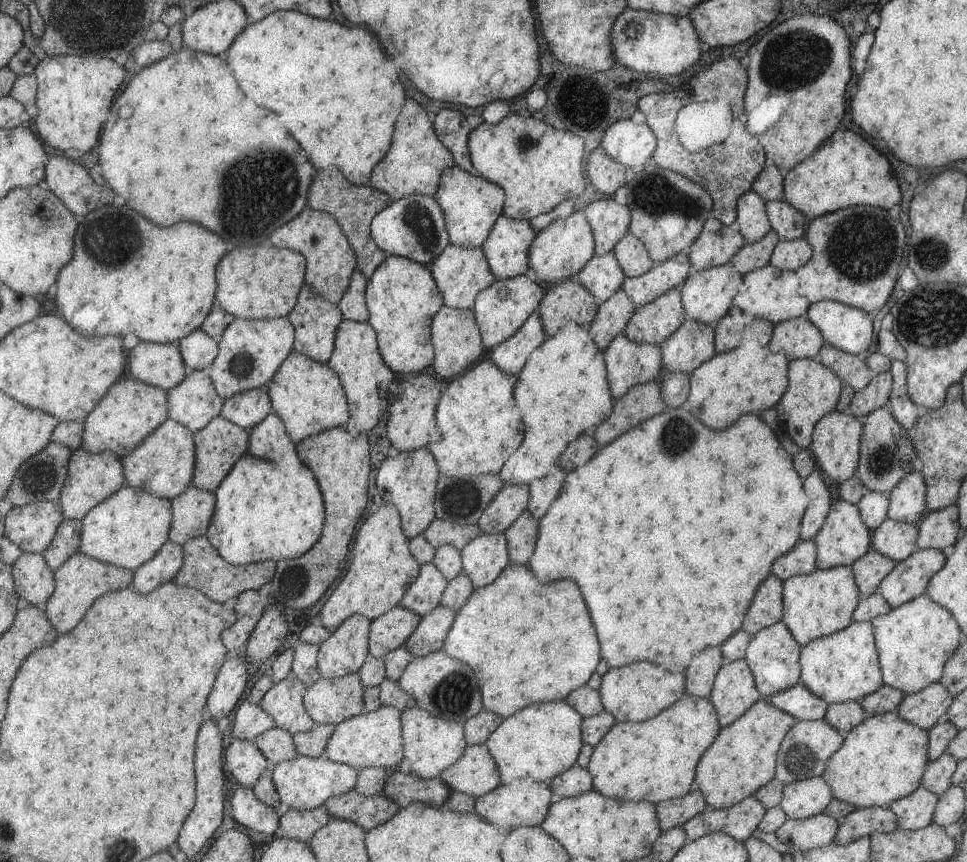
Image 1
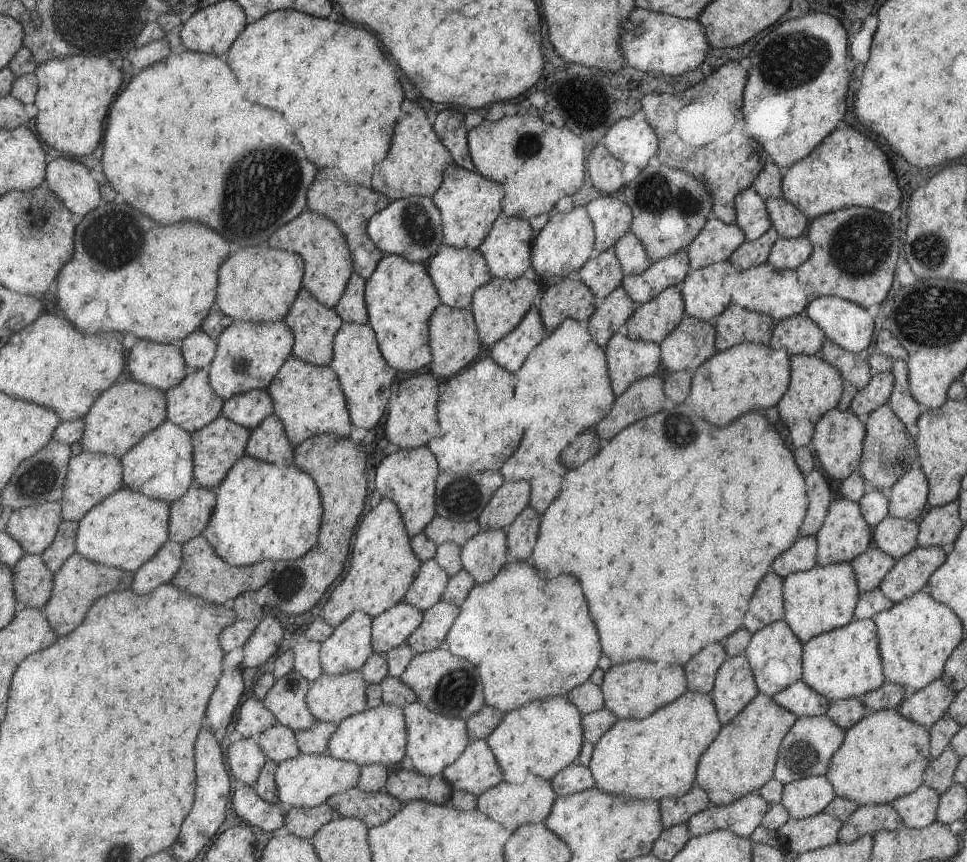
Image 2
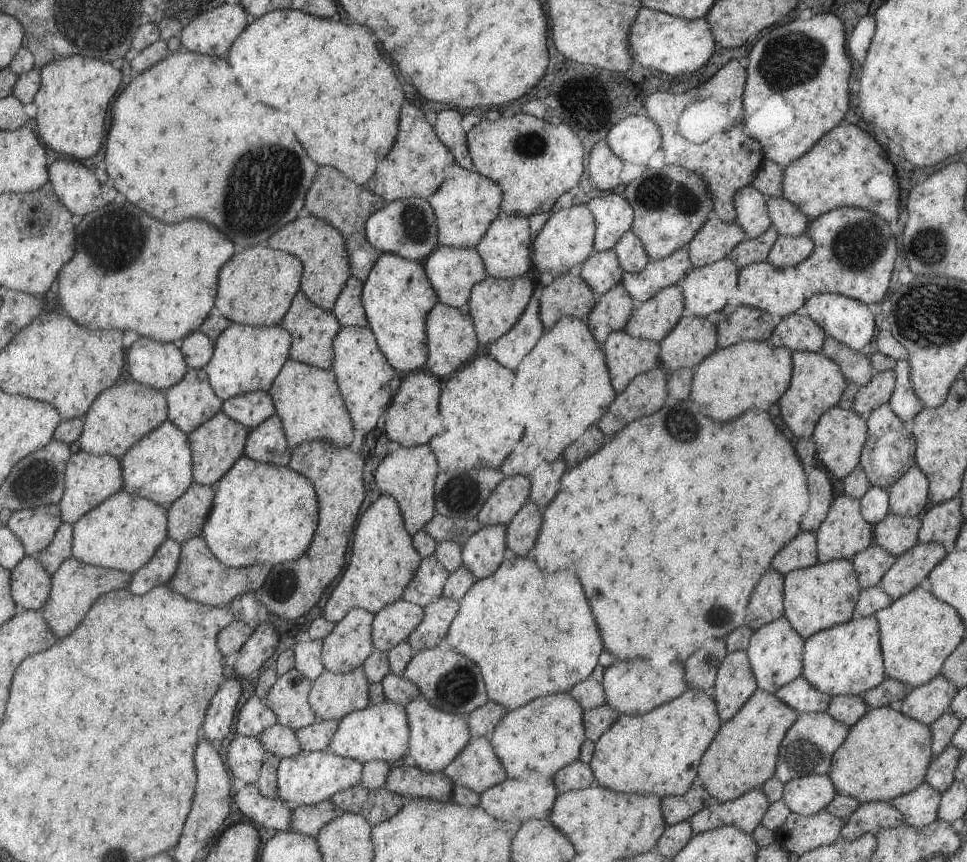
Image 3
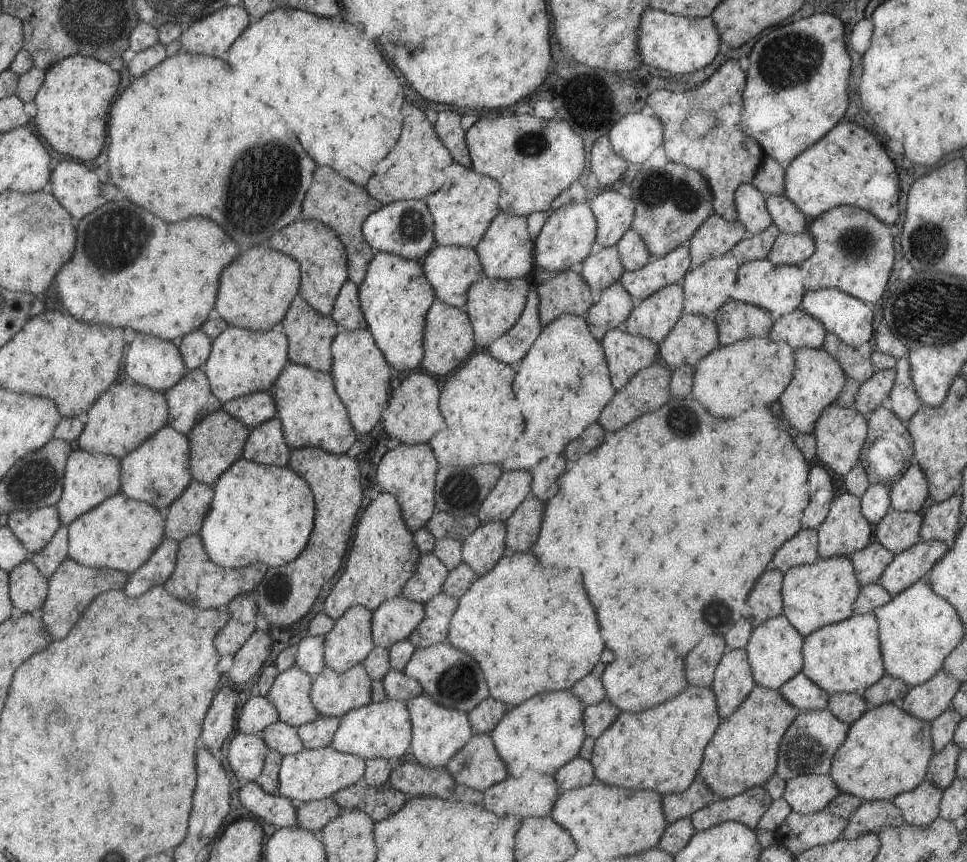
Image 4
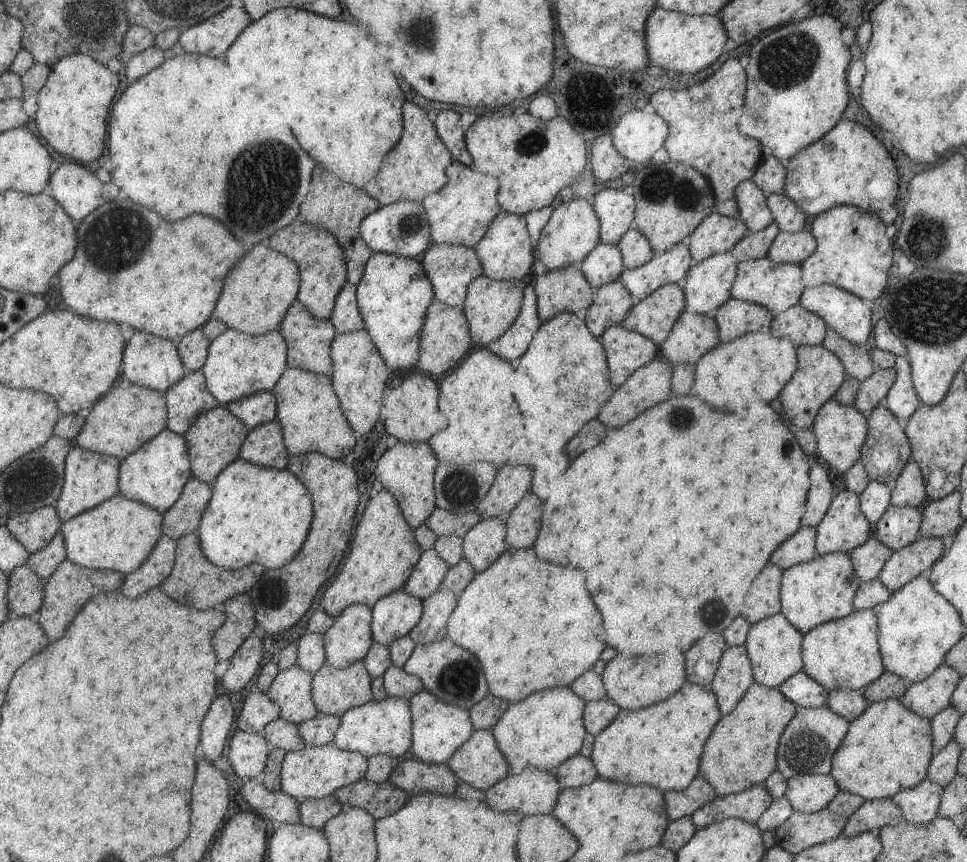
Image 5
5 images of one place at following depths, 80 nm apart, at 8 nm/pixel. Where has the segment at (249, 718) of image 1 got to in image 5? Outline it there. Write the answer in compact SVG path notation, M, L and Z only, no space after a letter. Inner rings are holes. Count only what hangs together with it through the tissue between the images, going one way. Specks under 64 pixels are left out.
M254 688L243 702L237 726L241 731L264 735L266 726L279 716L277 703L268 694Z

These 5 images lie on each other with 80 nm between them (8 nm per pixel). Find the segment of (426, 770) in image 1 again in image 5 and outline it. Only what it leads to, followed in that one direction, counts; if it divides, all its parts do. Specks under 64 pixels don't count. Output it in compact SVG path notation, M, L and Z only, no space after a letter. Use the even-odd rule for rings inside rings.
M423 688L409 698L408 705L412 722L410 752L413 758L422 760L424 763L445 764L453 752L469 740L474 731L467 709L445 704Z

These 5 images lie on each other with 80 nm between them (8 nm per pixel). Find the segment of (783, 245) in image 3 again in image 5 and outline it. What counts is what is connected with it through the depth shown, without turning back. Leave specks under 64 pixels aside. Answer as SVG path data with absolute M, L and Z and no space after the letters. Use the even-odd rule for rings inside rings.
M807 230L798 233L779 231L769 245L766 257L775 264L803 262L816 249L816 240Z

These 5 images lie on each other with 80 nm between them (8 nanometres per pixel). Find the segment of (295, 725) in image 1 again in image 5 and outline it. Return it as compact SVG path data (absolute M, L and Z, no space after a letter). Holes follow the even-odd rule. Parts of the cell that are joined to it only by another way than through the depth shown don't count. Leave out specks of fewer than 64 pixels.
M295 664L278 671L268 695L277 703L282 719L299 725L319 714L312 701L311 686L312 674Z

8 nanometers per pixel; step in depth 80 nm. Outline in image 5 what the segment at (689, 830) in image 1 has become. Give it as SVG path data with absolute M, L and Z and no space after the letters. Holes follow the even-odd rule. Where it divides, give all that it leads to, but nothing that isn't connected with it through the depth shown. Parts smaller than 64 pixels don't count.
M756 784L735 794L716 796L711 802L694 810L690 817L697 829L731 817L755 825L771 801L771 795L764 785Z

